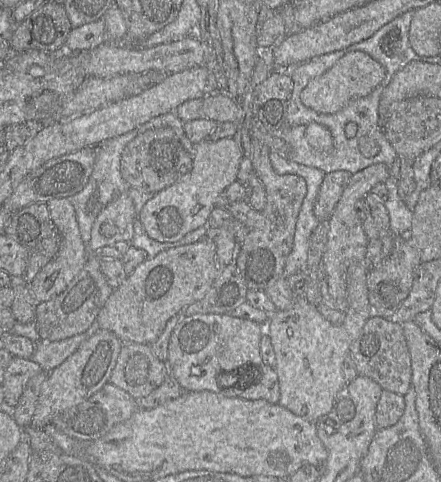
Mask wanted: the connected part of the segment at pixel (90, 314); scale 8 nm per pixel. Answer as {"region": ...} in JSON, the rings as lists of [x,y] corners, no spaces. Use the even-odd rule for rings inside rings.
{"region":[[[90,255],[81,272],[65,291],[37,305],[35,326],[41,340],[60,341],[87,331],[113,290],[101,271],[99,258],[96,255]]]}

